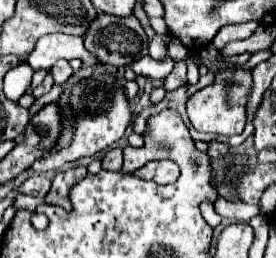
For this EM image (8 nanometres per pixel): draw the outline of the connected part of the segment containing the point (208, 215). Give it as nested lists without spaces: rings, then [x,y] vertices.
[[[202,202],[200,204],[200,212],[202,212],[202,218],[212,226],[212,228],[216,228],[218,224],[220,224],[220,216],[216,216],[216,212],[214,212],[214,206],[212,206],[212,202]]]

